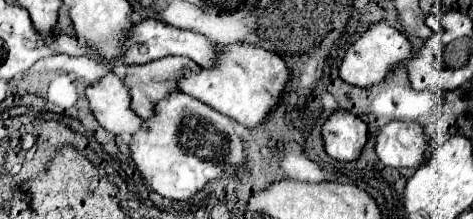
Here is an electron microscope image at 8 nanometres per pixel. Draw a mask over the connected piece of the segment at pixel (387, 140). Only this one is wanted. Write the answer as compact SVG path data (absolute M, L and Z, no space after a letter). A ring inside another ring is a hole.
M391 120L375 138L375 154L385 166L417 168L425 160L429 138L415 122Z

